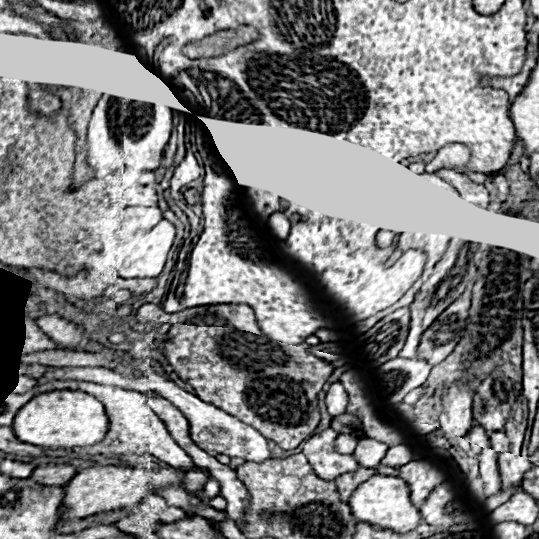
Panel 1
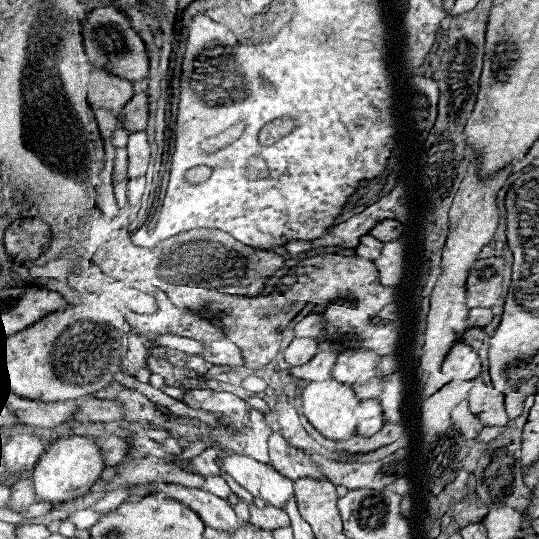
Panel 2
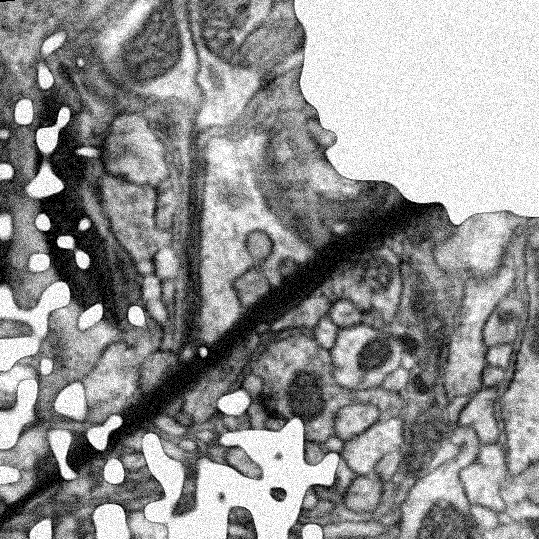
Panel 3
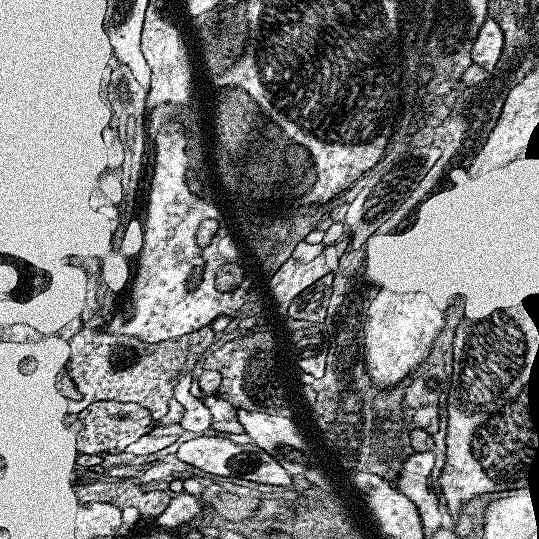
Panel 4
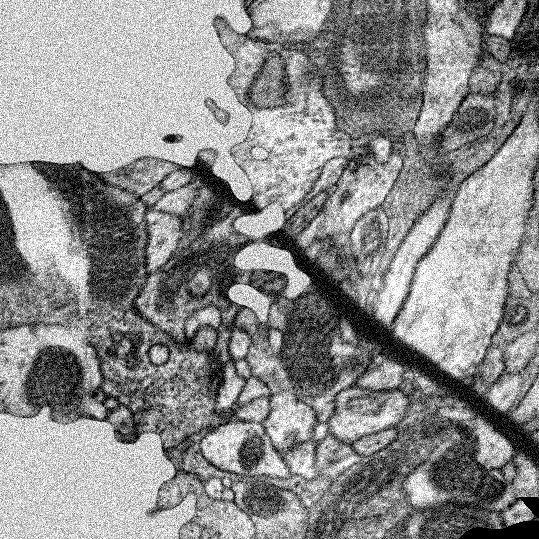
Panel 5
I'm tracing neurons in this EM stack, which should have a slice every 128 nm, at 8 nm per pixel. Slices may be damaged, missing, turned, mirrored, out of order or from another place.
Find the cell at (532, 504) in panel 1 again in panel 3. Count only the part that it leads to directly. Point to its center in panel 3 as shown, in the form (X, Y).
(496, 464)

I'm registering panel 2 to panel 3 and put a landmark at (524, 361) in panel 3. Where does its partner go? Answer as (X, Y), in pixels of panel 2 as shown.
(515, 313)

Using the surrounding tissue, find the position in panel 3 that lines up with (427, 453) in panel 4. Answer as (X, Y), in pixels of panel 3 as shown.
(500, 380)

